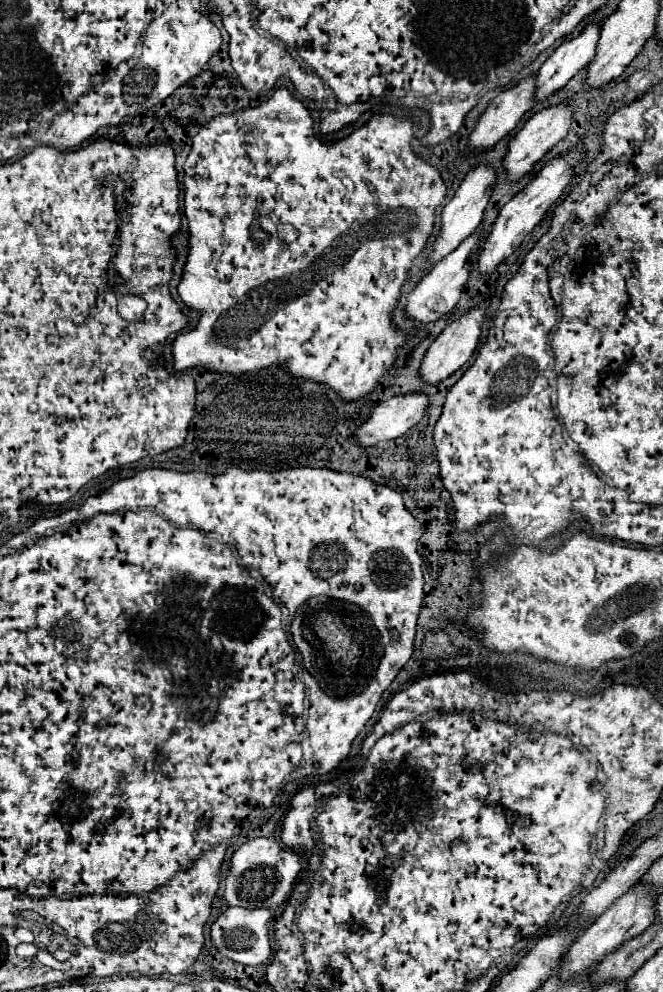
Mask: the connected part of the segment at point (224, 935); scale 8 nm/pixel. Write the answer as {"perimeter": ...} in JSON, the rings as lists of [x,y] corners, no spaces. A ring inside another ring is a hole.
{"perimeter":[[[229,906],[225,914],[221,914],[213,926],[211,926],[211,940],[217,946],[217,950],[227,956],[233,962],[245,964],[245,966],[259,966],[269,962],[271,958],[271,922],[273,912],[269,908],[241,908],[241,906]]]}

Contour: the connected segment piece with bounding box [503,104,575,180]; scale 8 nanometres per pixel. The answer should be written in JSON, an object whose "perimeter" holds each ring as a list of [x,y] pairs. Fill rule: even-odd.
{"perimeter":[[[559,104],[559,106],[549,106],[549,108],[539,110],[525,122],[525,128],[521,128],[517,132],[517,136],[509,142],[509,154],[503,160],[503,166],[511,180],[519,180],[523,174],[527,174],[535,162],[539,162],[561,138],[567,136],[569,128],[571,128],[573,114],[575,112],[573,112],[571,104]]]}

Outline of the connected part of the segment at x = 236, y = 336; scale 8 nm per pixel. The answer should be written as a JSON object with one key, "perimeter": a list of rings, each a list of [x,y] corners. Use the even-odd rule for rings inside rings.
{"perimeter":[[[281,86],[275,90],[271,98],[261,102],[255,108],[235,110],[231,114],[219,114],[211,118],[193,138],[191,152],[183,166],[185,178],[185,216],[189,220],[189,242],[187,242],[187,262],[183,268],[181,282],[177,286],[179,298],[183,304],[195,312],[199,312],[199,322],[189,334],[179,334],[173,340],[173,368],[175,372],[185,372],[189,368],[203,368],[213,374],[229,374],[241,376],[247,372],[263,370],[265,366],[283,366],[293,378],[311,380],[317,384],[325,384],[333,388],[343,400],[359,400],[373,394],[385,374],[395,366],[397,350],[407,342],[407,332],[395,324],[395,308],[399,304],[399,296],[411,268],[411,260],[423,254],[425,244],[433,232],[435,208],[445,202],[447,186],[435,166],[415,154],[411,140],[419,130],[419,120],[399,118],[395,114],[373,114],[369,122],[353,130],[349,136],[339,138],[335,142],[323,142],[315,134],[315,122],[311,118],[309,108],[291,94],[289,88]],[[279,224],[291,224],[299,232],[299,238],[293,244],[285,244],[277,238]],[[263,230],[269,238],[263,242],[255,242],[255,232]]]}

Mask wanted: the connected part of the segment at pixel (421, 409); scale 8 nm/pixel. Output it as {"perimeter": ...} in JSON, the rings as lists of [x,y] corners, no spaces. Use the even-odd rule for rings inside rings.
{"perimeter":[[[409,392],[393,396],[371,412],[365,426],[355,434],[357,442],[363,446],[373,446],[383,440],[399,438],[409,428],[417,426],[429,408],[429,396],[425,392]]]}

